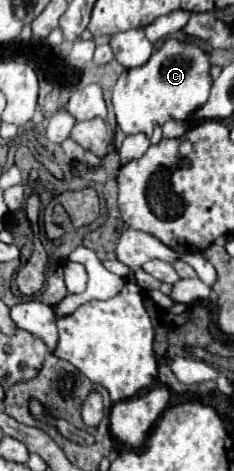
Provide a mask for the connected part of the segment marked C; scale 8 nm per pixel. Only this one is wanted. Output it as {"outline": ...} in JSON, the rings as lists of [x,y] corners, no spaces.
{"outline":[[[167,38],[151,58],[139,68],[127,68],[119,76],[113,88],[113,110],[117,124],[125,134],[143,132],[151,138],[155,126],[163,126],[167,120],[187,122],[197,108],[201,108],[211,90],[211,62],[209,52],[193,42]]]}

